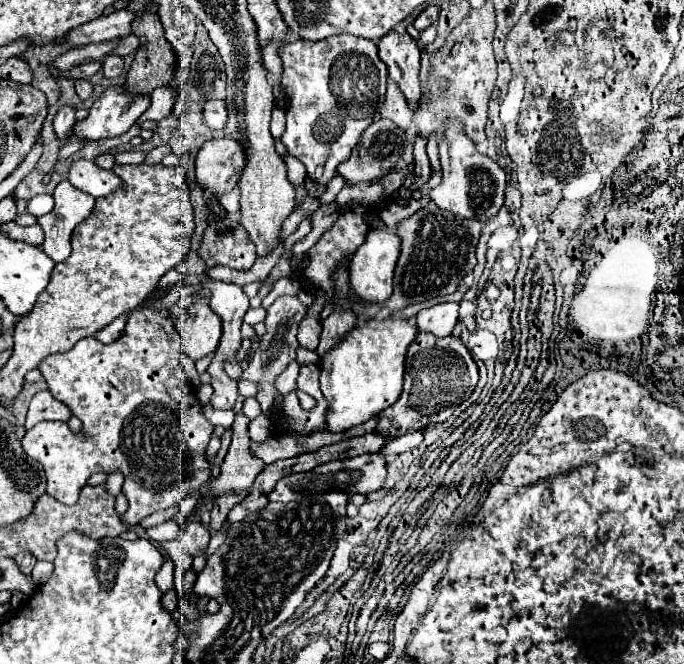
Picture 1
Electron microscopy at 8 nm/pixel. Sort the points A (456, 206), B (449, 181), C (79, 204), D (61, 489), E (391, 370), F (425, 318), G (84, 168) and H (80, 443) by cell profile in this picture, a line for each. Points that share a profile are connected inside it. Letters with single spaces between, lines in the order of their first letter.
A B
C
D H
E
F
G

